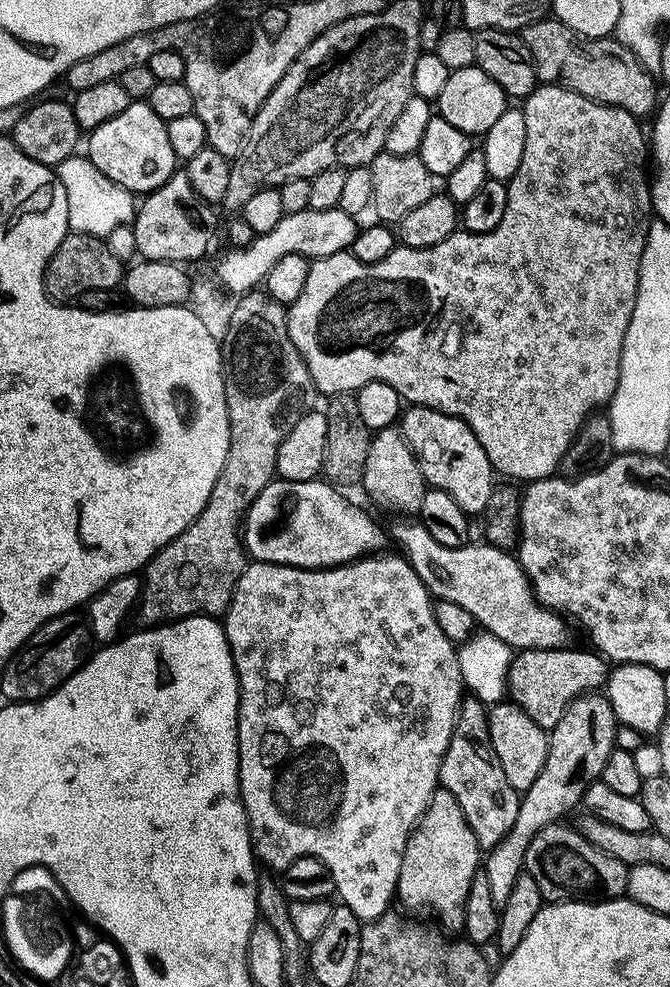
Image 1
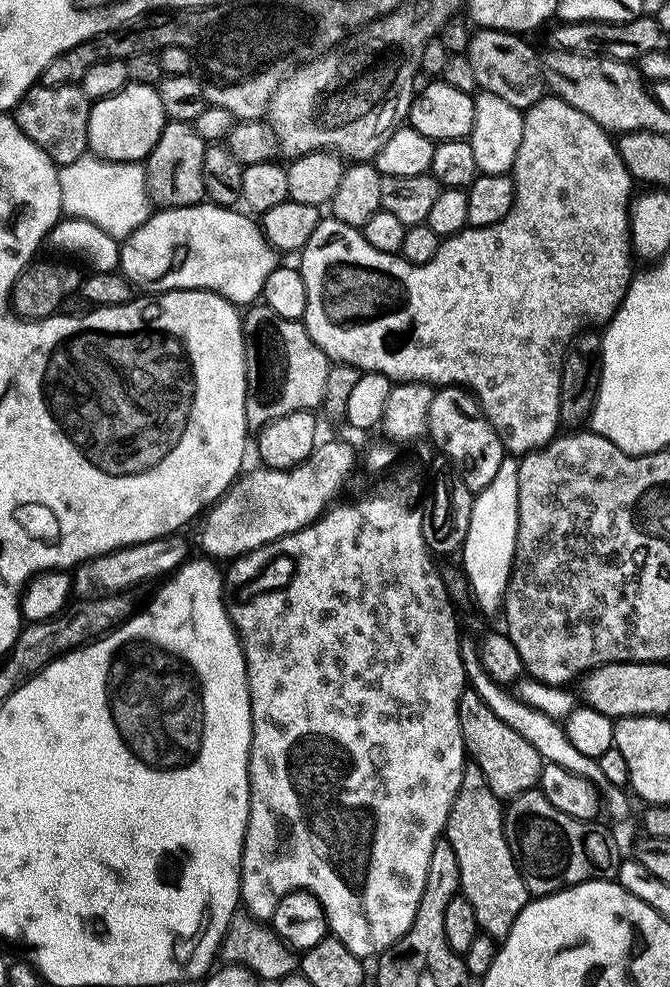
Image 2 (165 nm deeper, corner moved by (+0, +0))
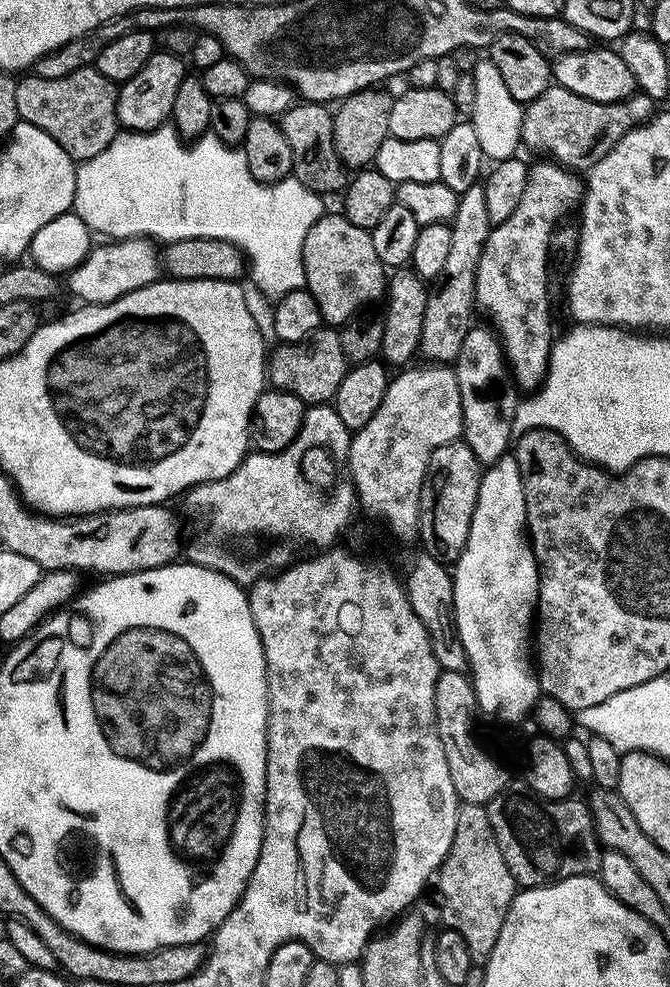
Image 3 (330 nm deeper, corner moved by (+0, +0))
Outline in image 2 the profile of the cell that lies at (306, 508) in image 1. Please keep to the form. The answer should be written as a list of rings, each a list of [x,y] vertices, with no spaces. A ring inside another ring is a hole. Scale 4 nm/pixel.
[[[181,538],[151,540],[145,544],[136,544],[132,548],[123,548],[108,556],[100,556],[89,564],[82,564],[74,572],[74,588],[84,598],[99,598],[105,594],[128,594],[139,584],[148,584],[151,580],[171,577],[189,563],[188,544]]]

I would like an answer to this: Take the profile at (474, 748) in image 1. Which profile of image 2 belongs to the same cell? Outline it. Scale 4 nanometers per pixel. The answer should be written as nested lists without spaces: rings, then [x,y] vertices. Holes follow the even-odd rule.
[[[474,762],[469,763],[458,798],[450,810],[446,842],[454,850],[455,857],[458,858],[460,891],[468,899],[470,906],[474,908],[474,915],[478,918],[481,933],[497,942],[508,939],[510,930],[514,930],[514,922],[518,922],[522,910],[530,902],[528,887],[522,878],[520,866],[510,850],[510,842],[504,833],[504,810],[505,805],[494,794],[494,790],[490,790],[480,767]]]

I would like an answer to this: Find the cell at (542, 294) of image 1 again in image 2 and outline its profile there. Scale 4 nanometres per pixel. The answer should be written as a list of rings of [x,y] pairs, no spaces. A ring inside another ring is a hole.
[[[549,95],[543,100],[527,109],[524,112],[524,141],[518,150],[518,158],[514,162],[511,173],[512,181],[516,184],[516,197],[514,198],[514,210],[510,210],[510,214],[506,214],[506,218],[502,218],[502,222],[498,222],[498,226],[490,226],[489,228],[465,228],[463,232],[457,236],[449,236],[441,243],[438,254],[434,254],[434,258],[425,264],[412,264],[404,259],[403,256],[394,254],[382,254],[382,250],[374,250],[374,246],[370,246],[370,242],[366,242],[363,231],[358,228],[346,226],[346,222],[338,222],[334,218],[321,219],[318,230],[314,230],[314,238],[310,238],[310,242],[305,246],[302,255],[299,257],[298,271],[304,275],[306,282],[306,314],[303,318],[305,330],[310,334],[310,338],[314,338],[317,344],[325,354],[328,355],[329,361],[332,364],[345,364],[346,366],[354,366],[361,374],[366,372],[380,372],[386,378],[390,378],[396,384],[430,384],[437,389],[442,388],[467,388],[473,396],[480,402],[480,408],[484,412],[484,417],[494,426],[494,430],[498,434],[498,438],[502,438],[504,443],[505,453],[511,454],[516,458],[529,456],[532,452],[537,452],[540,448],[545,448],[551,440],[555,440],[558,433],[561,431],[562,425],[560,421],[560,399],[562,398],[562,372],[565,356],[565,349],[571,344],[573,337],[576,337],[585,330],[591,329],[594,324],[599,326],[607,325],[608,321],[615,316],[618,309],[628,293],[628,287],[632,285],[634,279],[634,271],[632,272],[632,260],[634,261],[634,253],[632,251],[632,206],[634,203],[634,179],[622,154],[620,153],[619,143],[610,135],[605,128],[598,126],[598,122],[594,122],[594,118],[590,118],[586,114],[582,114],[582,110],[574,110],[574,106],[570,106],[560,97]]]

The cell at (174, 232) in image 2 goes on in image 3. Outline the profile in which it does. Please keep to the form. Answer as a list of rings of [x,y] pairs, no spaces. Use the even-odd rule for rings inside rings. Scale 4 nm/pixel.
[[[151,239],[117,240],[93,247],[84,262],[70,273],[72,292],[88,306],[113,304],[161,279],[160,252]]]

